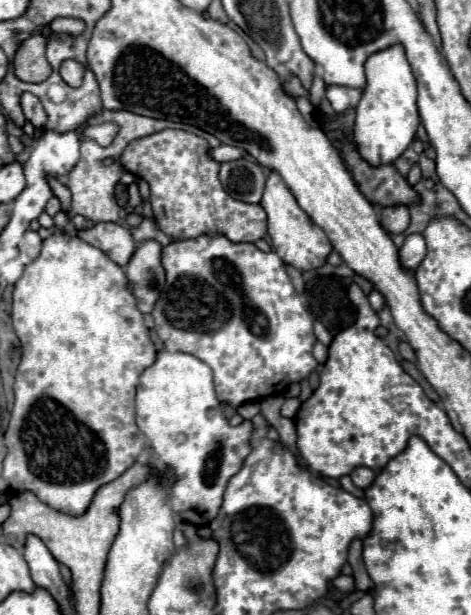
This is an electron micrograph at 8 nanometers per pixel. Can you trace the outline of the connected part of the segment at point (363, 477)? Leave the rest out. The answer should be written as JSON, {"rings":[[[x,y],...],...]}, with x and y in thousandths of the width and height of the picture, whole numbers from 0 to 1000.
{"rings":[[[760,759],[760,763],[752,763],[752,766],[743,769],[743,776],[747,776],[747,782],[752,782],[756,792],[777,795],[781,789],[790,789],[790,782],[794,782],[798,772],[794,772],[794,766],[781,763],[781,759]]]}

